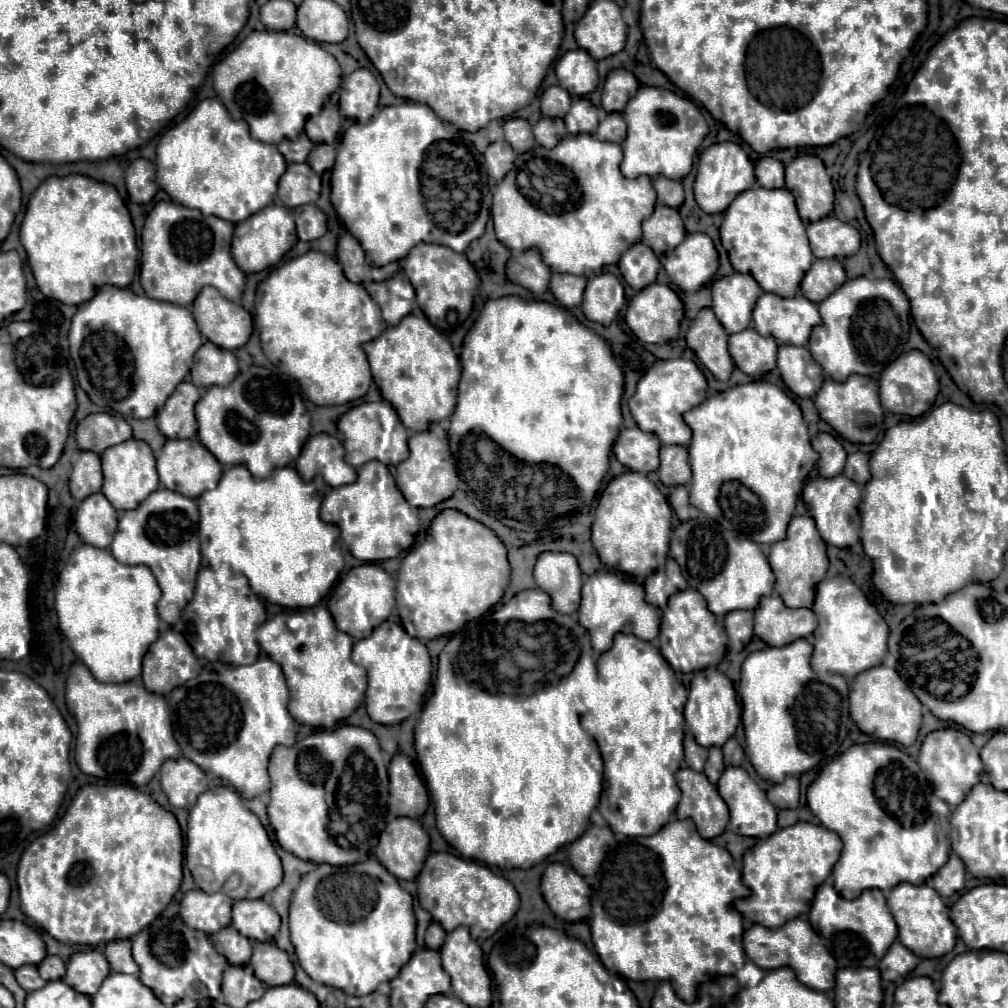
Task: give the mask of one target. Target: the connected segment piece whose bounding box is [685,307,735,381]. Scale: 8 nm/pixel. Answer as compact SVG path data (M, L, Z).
M709 307L699 311L685 339L693 353L699 357L701 365L707 367L719 381L727 381L731 377L735 365L727 353L729 335L725 335L723 325L717 321L715 313Z

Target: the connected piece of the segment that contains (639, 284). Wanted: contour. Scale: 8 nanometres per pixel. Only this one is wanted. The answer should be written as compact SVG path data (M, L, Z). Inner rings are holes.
M635 243L631 249L627 249L627 253L623 253L623 257L619 259L617 265L621 269L623 279L635 291L645 289L647 285L655 283L659 267L661 267L653 249L643 245L643 243Z

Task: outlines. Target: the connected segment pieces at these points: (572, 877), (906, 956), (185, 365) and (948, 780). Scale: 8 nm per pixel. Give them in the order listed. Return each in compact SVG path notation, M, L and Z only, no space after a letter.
M551 863L541 877L541 893L551 911L563 921L575 923L591 915L591 889L571 865Z
M895 941L887 951L887 955L883 957L883 961L879 961L879 971L885 981L897 981L907 977L917 963L919 963L919 957L911 953L903 943Z
M103 285L97 289L91 301L79 305L69 329L70 352L57 352L63 359L73 360L75 373L81 389L89 395L89 399L113 413L149 419L153 417L173 393L175 385L185 379L191 371L193 355L203 345L203 337L197 329L193 313L187 307L155 301L147 295L137 295L131 289L121 289L113 285Z
M939 729L929 733L921 743L919 767L925 771L927 781L933 785L935 795L941 797L951 807L959 805L969 789L979 783L983 773L983 763L979 759L977 747L969 741L969 737L959 729Z

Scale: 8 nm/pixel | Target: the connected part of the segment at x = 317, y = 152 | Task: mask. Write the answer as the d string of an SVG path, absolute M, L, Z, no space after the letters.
M315 145L307 157L307 163L311 165L311 169L315 169L315 173L323 173L327 169L333 167L335 163L335 147L333 145Z

